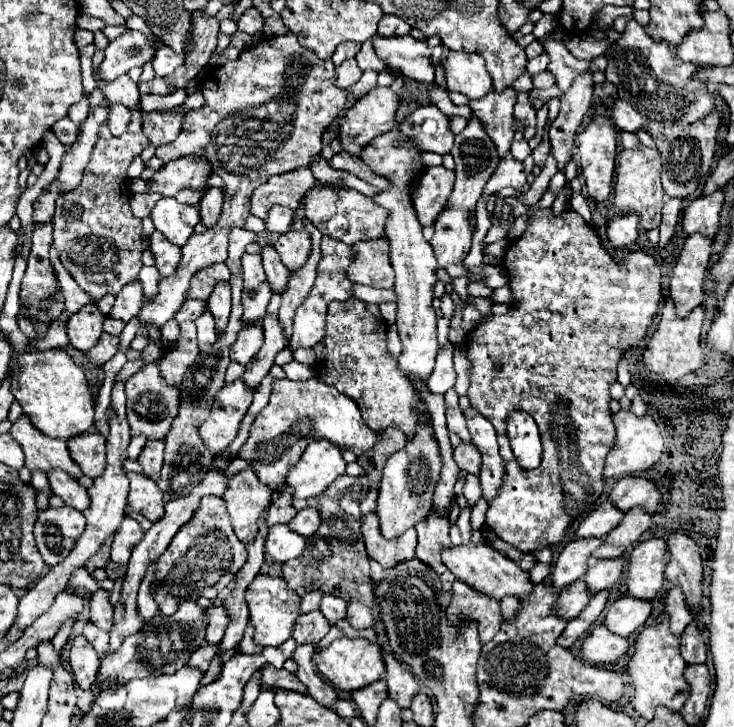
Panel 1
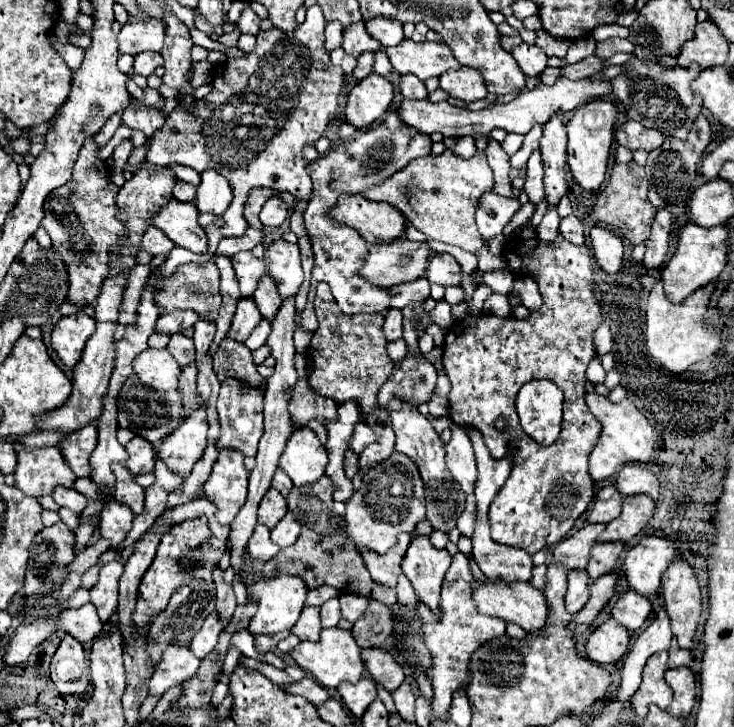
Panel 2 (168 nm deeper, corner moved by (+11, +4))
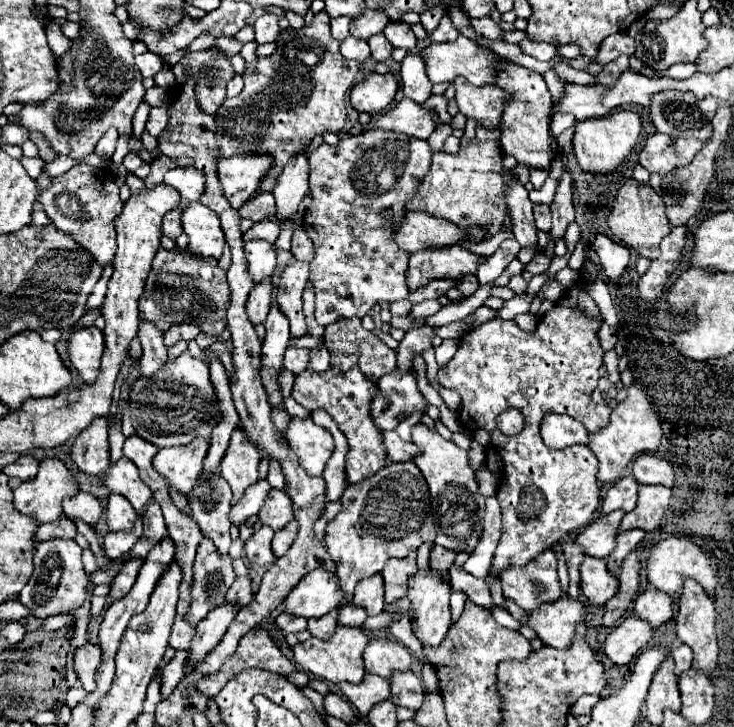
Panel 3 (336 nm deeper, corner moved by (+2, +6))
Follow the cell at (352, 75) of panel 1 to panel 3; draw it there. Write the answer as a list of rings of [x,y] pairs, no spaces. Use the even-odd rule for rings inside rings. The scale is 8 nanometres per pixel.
[[[348,36],[348,38],[340,44],[340,54],[342,54],[344,58],[354,58],[354,60],[358,60],[358,62],[364,62],[364,60],[370,56],[370,46],[368,46],[366,40]]]

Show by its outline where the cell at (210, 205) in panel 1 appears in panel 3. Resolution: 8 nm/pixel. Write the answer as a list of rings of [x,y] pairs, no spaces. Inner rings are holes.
[[[268,154],[220,158],[218,178],[232,208],[240,208],[258,194],[258,186],[264,174],[268,174],[270,164],[272,158]]]

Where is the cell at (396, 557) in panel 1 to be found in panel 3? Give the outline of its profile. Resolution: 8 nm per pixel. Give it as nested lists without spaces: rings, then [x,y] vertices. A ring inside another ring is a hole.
[[[412,550],[404,560],[396,560],[392,558],[382,576],[384,576],[384,586],[386,586],[386,602],[398,602],[400,598],[406,596],[408,590],[408,580],[410,576],[416,574],[416,550]]]

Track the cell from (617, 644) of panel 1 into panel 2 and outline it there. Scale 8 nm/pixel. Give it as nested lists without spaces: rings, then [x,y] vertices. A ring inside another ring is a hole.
[[[615,620],[599,624],[587,638],[587,658],[597,664],[615,664],[623,658],[629,646],[629,632]]]

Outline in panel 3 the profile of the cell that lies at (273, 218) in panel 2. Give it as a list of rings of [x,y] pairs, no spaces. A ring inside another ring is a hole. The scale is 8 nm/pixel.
[[[294,154],[294,158],[290,158],[290,162],[282,168],[282,174],[272,190],[276,196],[278,214],[282,218],[290,218],[298,210],[298,204],[308,192],[308,176],[310,164],[306,154]]]

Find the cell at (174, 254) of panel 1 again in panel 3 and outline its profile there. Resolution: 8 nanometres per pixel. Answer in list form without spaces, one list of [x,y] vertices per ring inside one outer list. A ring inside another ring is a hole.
[[[184,204],[176,206],[174,210],[170,210],[170,212],[164,216],[164,220],[162,220],[162,232],[164,232],[166,236],[174,238],[174,240],[182,234],[182,220],[180,220],[182,210],[184,210]]]

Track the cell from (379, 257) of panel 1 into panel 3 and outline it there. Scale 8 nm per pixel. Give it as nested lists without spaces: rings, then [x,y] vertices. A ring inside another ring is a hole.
[[[462,246],[420,250],[410,254],[406,282],[410,290],[418,290],[436,278],[462,278],[462,274],[476,274],[478,266],[480,256]]]

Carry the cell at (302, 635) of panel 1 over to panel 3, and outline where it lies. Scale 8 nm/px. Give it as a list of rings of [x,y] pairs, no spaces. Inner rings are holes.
[[[332,610],[330,614],[324,614],[322,618],[308,618],[310,634],[320,640],[330,640],[334,636],[336,626],[338,626],[338,610]]]

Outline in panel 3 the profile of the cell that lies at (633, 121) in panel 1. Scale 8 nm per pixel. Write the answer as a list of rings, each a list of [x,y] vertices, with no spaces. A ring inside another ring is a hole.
[[[656,132],[650,136],[640,150],[640,164],[650,172],[650,174],[672,174],[674,170],[690,164],[690,160],[702,150],[706,142],[694,140],[694,138],[672,138],[668,134]]]

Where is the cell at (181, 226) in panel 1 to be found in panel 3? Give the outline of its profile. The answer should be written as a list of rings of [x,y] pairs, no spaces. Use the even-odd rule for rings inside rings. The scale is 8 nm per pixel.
[[[188,202],[182,214],[182,228],[190,238],[188,248],[198,256],[220,258],[224,250],[224,234],[220,218],[200,202]]]

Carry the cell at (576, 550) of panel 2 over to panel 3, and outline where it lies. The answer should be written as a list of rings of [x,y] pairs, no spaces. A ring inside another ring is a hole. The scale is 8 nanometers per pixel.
[[[614,510],[610,514],[596,518],[576,536],[576,542],[586,548],[588,556],[608,558],[616,546],[616,534],[622,516],[624,516],[622,510]]]

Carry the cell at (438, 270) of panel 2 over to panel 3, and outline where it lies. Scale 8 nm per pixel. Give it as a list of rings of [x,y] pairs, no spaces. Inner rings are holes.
[[[466,276],[466,278],[460,280],[458,290],[460,290],[464,296],[474,296],[474,292],[478,290],[478,286],[480,286],[478,278],[474,278],[474,276]]]

